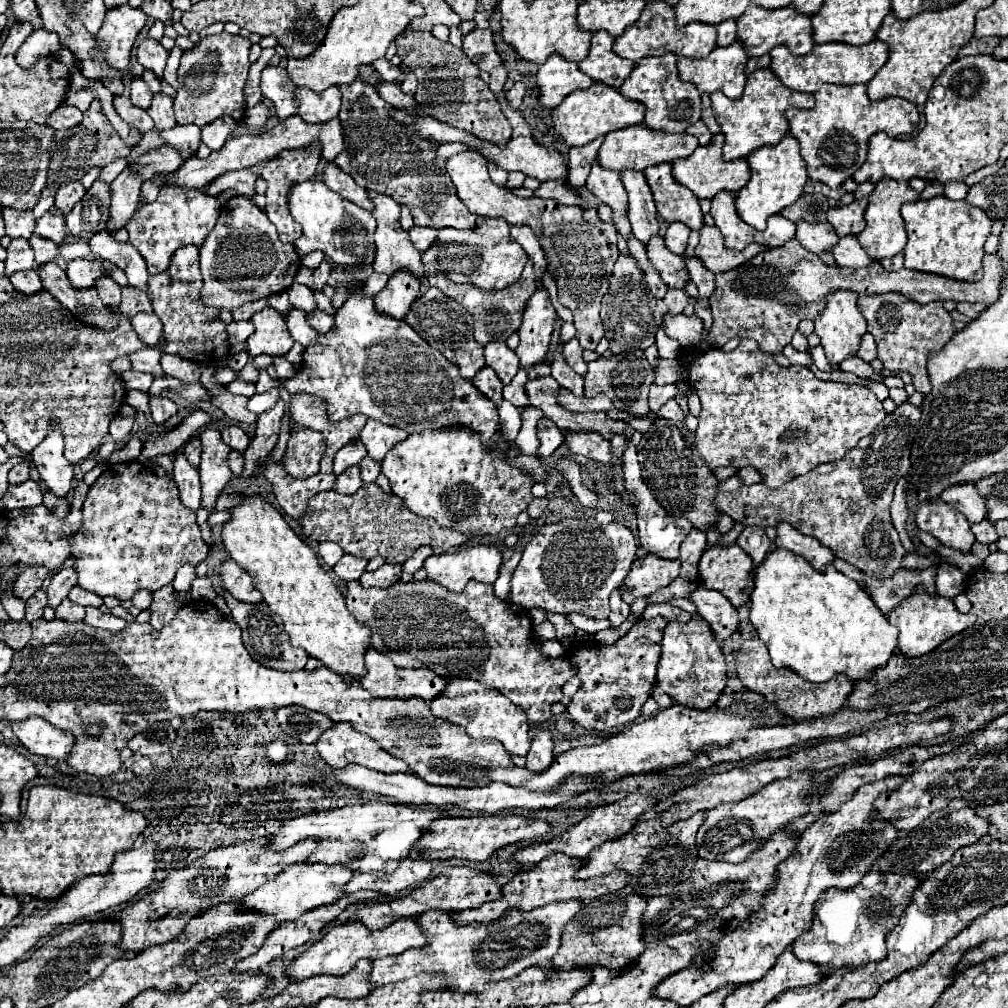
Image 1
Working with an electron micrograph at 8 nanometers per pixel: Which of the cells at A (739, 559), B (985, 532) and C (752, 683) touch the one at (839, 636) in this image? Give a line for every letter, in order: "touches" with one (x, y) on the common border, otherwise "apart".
A: touches (753, 584)
B: apart
C: touches (798, 673)

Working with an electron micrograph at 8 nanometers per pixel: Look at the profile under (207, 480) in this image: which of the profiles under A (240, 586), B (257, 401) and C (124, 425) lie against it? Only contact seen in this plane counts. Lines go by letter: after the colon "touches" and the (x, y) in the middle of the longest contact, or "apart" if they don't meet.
A: apart
B: apart
C: apart

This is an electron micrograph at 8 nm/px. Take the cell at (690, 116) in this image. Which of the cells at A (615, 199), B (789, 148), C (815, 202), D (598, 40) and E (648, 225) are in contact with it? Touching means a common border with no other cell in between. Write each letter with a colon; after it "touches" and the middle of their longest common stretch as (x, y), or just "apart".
A: apart
B: apart
C: apart
D: touches (626, 77)
E: apart

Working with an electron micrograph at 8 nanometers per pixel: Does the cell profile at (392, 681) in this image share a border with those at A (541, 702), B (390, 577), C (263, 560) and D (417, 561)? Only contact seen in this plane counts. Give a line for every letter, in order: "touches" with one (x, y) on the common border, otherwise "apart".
A: touches (385, 655)
B: apart
C: touches (363, 664)
D: apart

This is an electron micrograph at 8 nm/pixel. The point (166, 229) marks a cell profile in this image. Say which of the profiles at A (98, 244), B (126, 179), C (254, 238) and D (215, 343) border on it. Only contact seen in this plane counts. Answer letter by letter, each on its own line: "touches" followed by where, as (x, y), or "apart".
A: touches (140, 254)
B: touches (130, 217)
C: touches (212, 227)
D: touches (171, 256)

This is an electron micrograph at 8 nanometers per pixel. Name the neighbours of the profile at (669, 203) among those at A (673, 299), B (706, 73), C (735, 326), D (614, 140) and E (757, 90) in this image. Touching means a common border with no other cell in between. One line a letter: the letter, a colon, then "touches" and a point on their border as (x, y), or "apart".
A: apart
B: apart
C: apart
D: touches (657, 164)
E: apart

